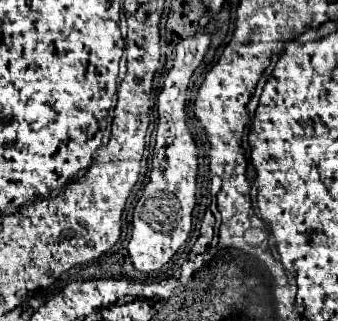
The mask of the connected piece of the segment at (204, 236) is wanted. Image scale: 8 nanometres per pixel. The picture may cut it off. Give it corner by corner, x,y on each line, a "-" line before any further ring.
207,209
201,223
200,235
194,246
194,252
196,255
202,253
207,246
210,245
212,239
214,238
215,222
216,220
214,216
212,216
212,210

